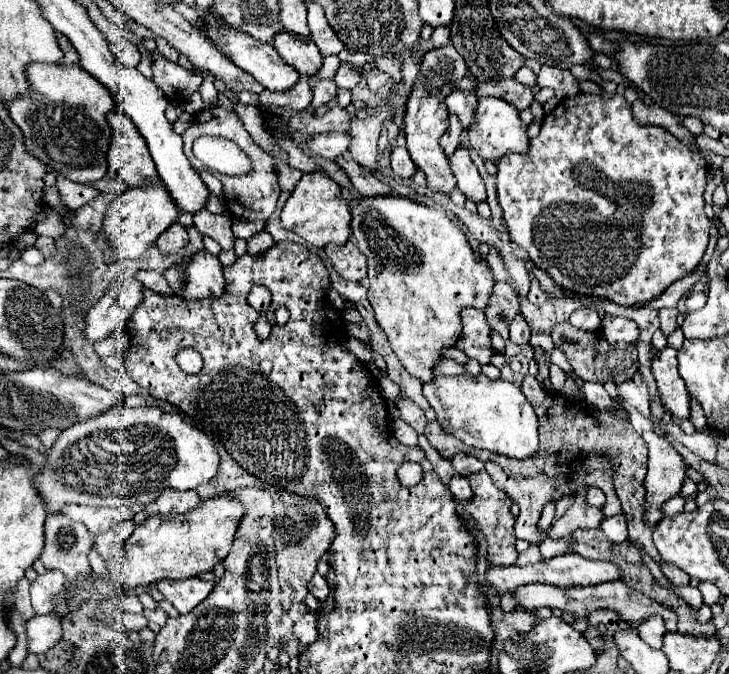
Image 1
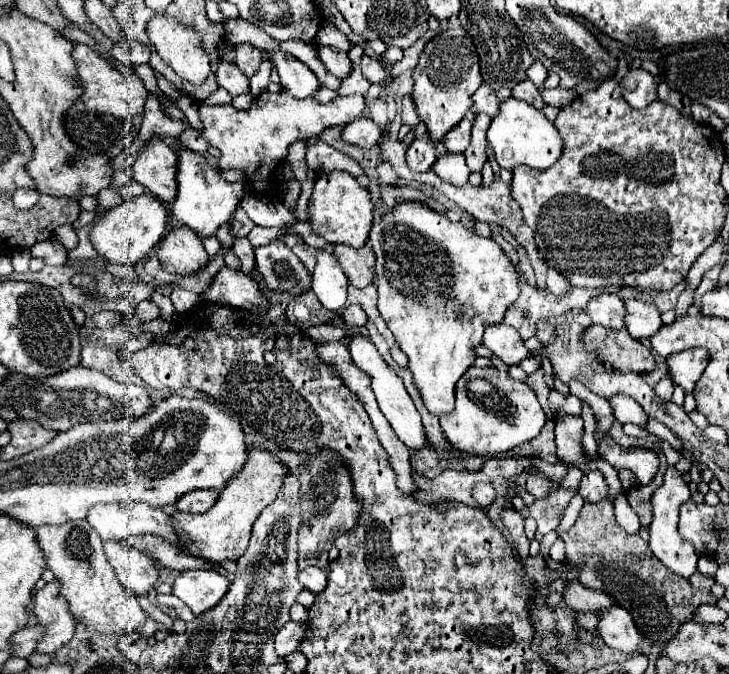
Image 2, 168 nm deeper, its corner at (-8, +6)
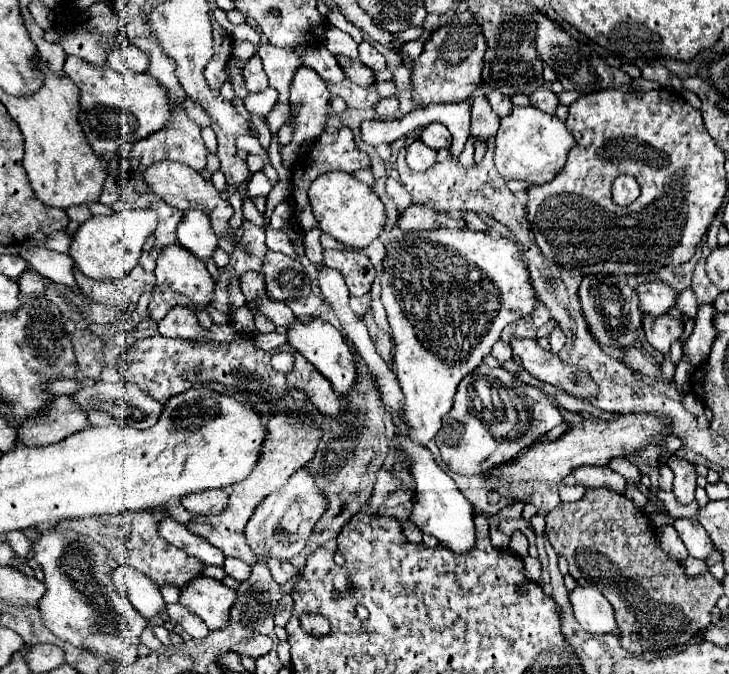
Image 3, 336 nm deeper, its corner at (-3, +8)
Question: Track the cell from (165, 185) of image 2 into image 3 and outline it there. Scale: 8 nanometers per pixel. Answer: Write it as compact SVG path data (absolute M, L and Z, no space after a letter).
M161 160L157 164L151 164L151 168L145 170L145 176L143 176L145 184L161 198L165 200L169 206L175 206L179 210L187 210L187 208L197 208L197 210L203 210L209 214L211 222L213 222L213 230L217 236L225 236L225 238L231 238L233 230L229 228L229 218L233 216L233 208L231 204L227 202L227 198L223 200L221 194L217 192L217 188L213 186L211 180L207 180L203 174L199 172L193 172L193 168L181 164L181 162L173 162L173 160Z

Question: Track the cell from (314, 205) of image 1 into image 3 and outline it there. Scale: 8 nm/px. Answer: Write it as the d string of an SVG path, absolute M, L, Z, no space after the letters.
M329 172L319 176L309 188L309 202L313 208L313 216L319 222L323 234L339 240L347 248L365 248L369 246L381 232L385 224L385 206L379 196L363 182L359 182L353 174L345 172Z

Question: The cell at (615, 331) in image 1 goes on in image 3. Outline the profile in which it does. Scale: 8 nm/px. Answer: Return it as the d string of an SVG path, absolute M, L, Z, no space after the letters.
M647 282L637 286L639 308L643 316L659 316L665 314L671 306L675 306L675 292L663 282Z

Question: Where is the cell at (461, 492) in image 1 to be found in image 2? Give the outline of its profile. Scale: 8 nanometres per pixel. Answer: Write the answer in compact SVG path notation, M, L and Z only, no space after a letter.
M478 482L472 492L474 492L474 498L478 500L480 506L490 506L494 502L494 498L496 498L494 486L492 484L486 484L486 482Z

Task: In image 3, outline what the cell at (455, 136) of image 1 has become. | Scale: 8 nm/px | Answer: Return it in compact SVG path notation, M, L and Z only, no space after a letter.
M433 122L423 130L421 140L433 150L447 150L447 148L451 148L453 136L449 136L449 128L445 128L443 124Z

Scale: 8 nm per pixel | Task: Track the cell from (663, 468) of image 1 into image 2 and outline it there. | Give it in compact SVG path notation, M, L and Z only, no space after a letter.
M668 466L666 476L664 476L664 484L654 492L654 502L652 502L652 510L654 510L654 518L650 524L650 550L652 554L672 572L690 578L696 572L696 562L698 562L698 552L694 550L694 546L690 542L686 542L680 532L678 532L678 510L682 506L682 502L690 500L690 490L682 480L682 474L674 468Z

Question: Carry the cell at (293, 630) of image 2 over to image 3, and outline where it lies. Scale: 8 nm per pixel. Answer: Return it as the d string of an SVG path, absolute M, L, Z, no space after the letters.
M253 636L247 642L241 642L239 646L235 646L235 652L239 656L259 658L259 656L267 654L271 648L273 648L273 640L269 636Z

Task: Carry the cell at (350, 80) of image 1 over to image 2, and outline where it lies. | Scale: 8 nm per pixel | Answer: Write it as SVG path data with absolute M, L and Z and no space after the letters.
M366 54L362 58L362 74L368 82L382 82L386 76L386 66L384 66L384 62Z

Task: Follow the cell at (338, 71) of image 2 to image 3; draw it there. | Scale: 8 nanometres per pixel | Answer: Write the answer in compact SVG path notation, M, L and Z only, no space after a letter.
M337 54L335 58L337 58L337 62L341 64L345 76L347 76L351 82L355 82L355 84L359 84L359 86L369 86L369 84L375 82L375 74L373 74L367 66L363 66L361 62L357 64L357 62L353 62L351 58L341 56L341 54Z

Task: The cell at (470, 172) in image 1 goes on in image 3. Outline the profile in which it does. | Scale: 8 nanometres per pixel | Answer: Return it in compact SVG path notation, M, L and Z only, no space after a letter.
M477 94L471 100L471 136L475 142L485 142L487 138L493 138L499 128L499 118L491 110L485 96Z

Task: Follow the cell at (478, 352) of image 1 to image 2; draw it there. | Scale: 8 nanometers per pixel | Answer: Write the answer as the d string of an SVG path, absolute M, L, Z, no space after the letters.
M506 324L488 326L484 334L484 346L488 346L498 358L502 358L510 366L518 366L522 360L534 356L534 352L524 346L520 334Z

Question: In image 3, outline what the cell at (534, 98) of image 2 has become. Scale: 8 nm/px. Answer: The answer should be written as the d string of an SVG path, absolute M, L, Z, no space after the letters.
M537 90L537 92L533 92L529 96L529 102L535 108L539 108L539 110L543 110L547 114L553 114L555 108L557 108L557 96L551 90Z

